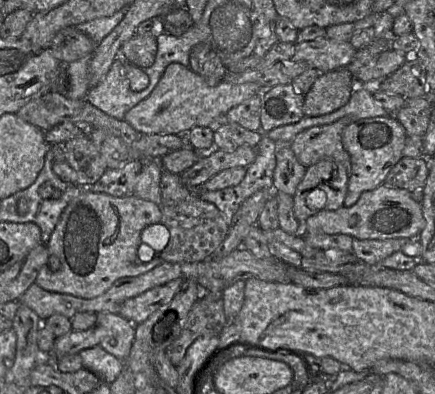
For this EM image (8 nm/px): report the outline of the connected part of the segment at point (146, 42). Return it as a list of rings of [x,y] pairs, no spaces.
[[[155,33],[133,35],[121,47],[121,57],[141,69],[153,65],[157,54],[157,40]]]

